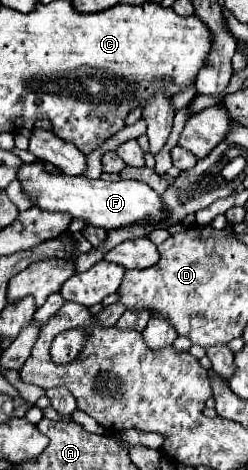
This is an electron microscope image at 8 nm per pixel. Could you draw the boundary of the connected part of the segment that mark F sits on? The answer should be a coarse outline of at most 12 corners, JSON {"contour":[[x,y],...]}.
{"contour":[[17,168],[33,206],[115,230],[165,218],[141,180]]}

